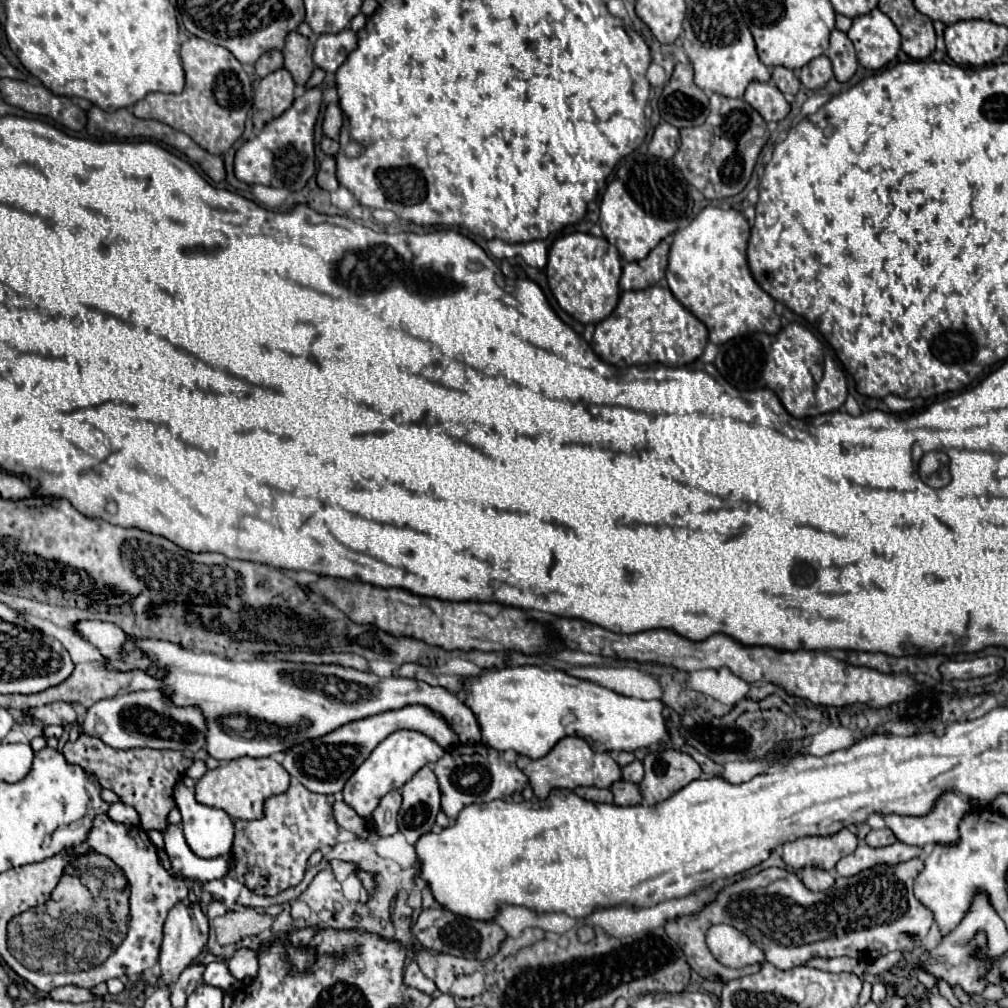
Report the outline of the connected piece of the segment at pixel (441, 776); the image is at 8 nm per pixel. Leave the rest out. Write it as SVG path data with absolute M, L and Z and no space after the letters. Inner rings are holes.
M455 745L445 751L445 755L435 763L435 775L439 779L441 809L447 817L455 819L461 807L473 803L487 803L493 799L511 799L511 793L521 793L527 785L527 777L517 769L515 763L507 763L501 751L489 745Z

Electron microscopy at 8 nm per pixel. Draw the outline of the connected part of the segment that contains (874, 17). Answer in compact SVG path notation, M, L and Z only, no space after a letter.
M877 7L867 15L855 17L847 35L855 45L859 63L865 69L881 69L897 57L901 47L897 27Z

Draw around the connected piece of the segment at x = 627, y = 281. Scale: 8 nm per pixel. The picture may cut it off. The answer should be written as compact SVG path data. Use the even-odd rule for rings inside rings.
M661 241L645 259L625 263L619 281L621 289L623 291L645 289L661 283L667 269L667 255L669 255L669 245L667 241Z

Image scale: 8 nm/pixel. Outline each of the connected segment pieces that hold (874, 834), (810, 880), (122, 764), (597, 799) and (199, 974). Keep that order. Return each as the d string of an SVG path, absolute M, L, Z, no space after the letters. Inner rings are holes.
M879 829L879 831L871 831L867 837L865 837L865 843L869 847L885 847L885 845L893 845L897 841L897 837L893 835L891 829Z
M805 867L801 871L801 881L811 891L827 891L827 889L833 887L835 877L829 871L821 871L819 867Z
M79 735L75 743L63 747L63 755L69 763L83 767L87 773L97 775L99 783L105 789L111 789L121 797L123 803L135 807L141 817L143 829L165 831L165 815L175 807L173 787L185 775L185 771L193 764L192 758L186 758L181 751L155 751L155 749L113 749L99 739L89 735Z
M587 787L583 797L587 801L593 801L593 803L613 803L613 795L609 789L599 789L599 787Z
M193 963L193 965L185 967L185 971L181 973L181 977L177 979L177 983L173 985L173 991L171 991L173 1007L185 1005L185 999L195 991L195 987L199 983L203 983L203 971L205 971L203 963Z

